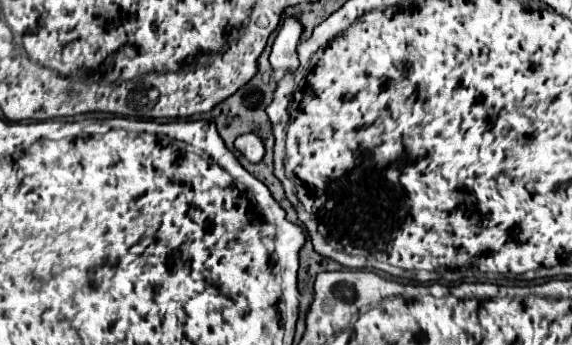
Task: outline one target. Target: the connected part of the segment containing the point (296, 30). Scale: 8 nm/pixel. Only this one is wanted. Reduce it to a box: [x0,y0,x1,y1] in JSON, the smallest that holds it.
[270,17,302,75]

